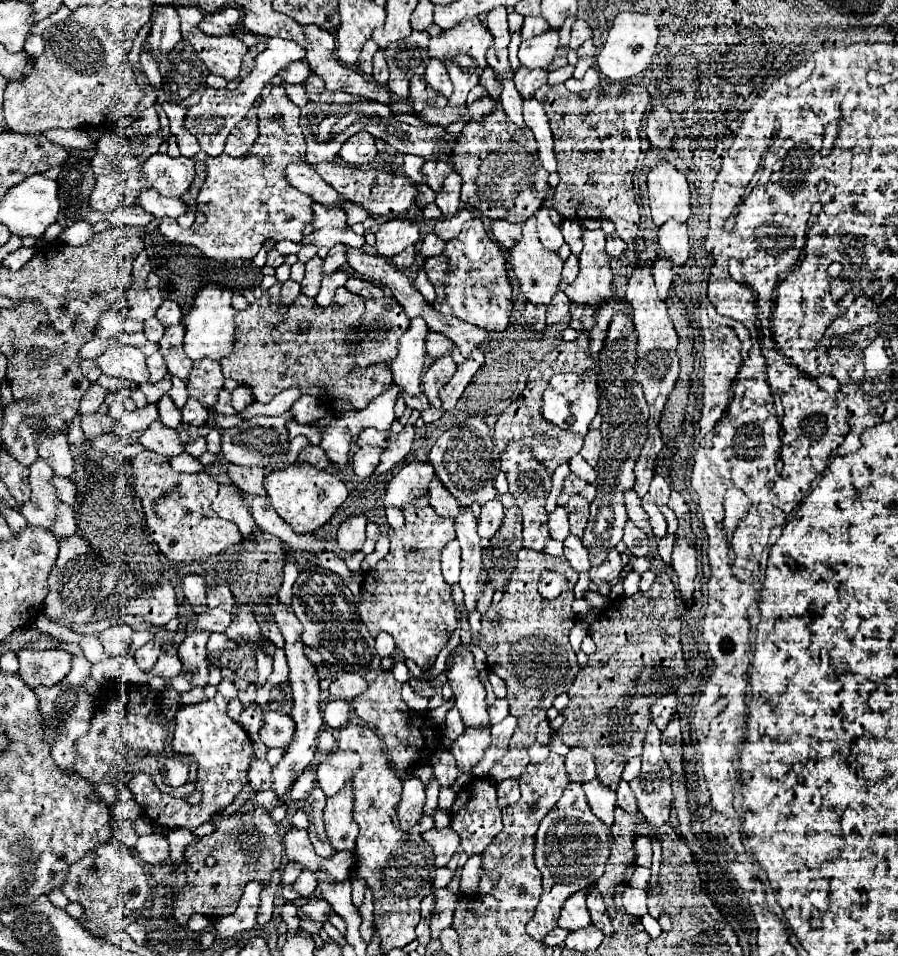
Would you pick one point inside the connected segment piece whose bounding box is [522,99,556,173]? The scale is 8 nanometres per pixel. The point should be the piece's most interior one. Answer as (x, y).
(534, 115)

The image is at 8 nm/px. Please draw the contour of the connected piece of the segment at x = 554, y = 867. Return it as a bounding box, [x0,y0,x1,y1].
[528,783,612,939]

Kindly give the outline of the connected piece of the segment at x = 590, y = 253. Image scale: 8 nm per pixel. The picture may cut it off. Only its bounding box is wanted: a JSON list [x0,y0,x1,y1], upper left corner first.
[564,229,612,305]

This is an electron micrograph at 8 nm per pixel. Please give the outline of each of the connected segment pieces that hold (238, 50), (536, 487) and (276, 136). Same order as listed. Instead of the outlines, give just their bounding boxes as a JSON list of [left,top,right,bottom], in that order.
[[178,7,248,81],[500,443,552,551],[180,85,312,261]]

